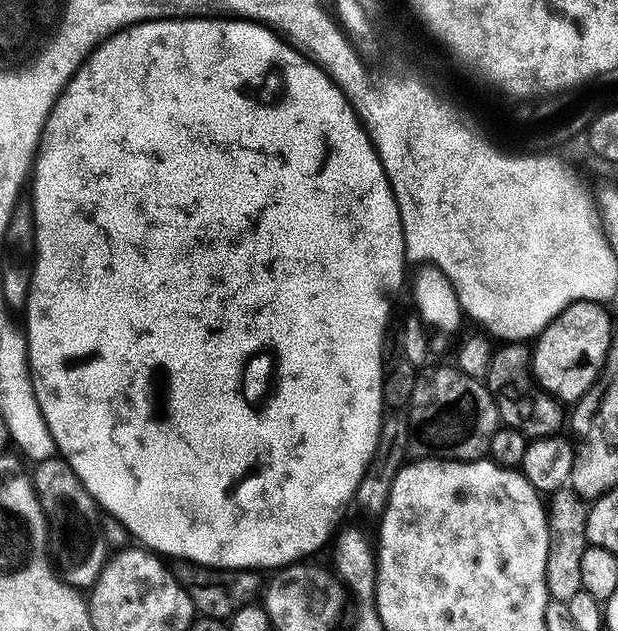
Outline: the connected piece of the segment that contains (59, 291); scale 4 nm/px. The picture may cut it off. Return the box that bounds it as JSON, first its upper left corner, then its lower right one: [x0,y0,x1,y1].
[24,18,408,570]

